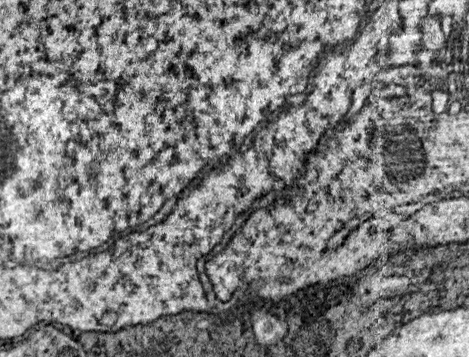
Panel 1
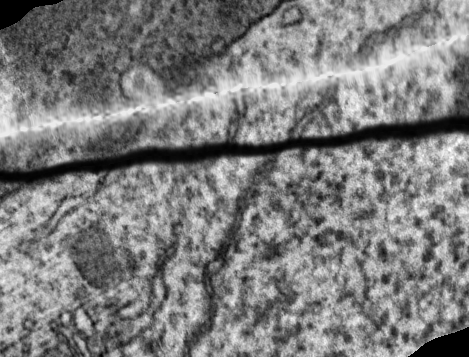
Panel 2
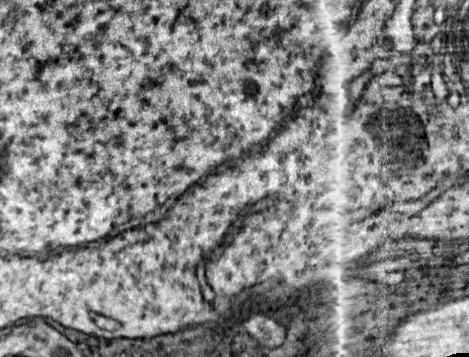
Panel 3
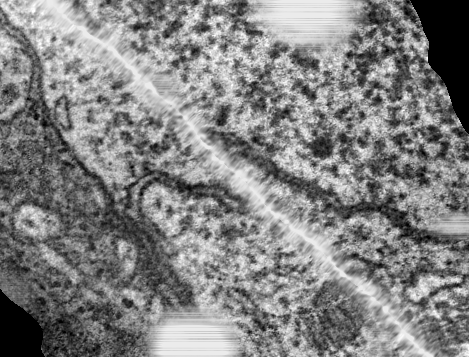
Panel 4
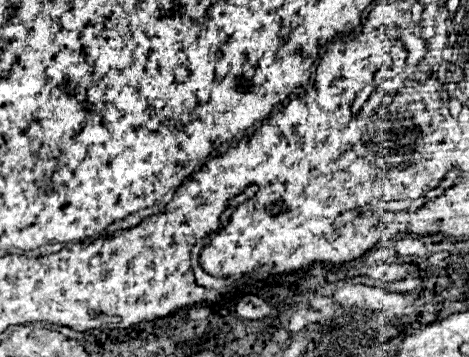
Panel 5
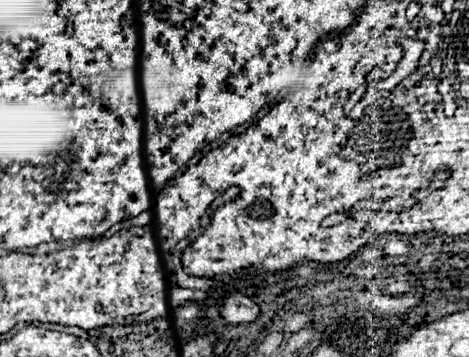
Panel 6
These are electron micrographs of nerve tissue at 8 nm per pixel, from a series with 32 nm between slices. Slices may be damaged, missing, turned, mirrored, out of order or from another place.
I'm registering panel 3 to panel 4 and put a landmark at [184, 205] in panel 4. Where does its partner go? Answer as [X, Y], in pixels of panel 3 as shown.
[241, 248]

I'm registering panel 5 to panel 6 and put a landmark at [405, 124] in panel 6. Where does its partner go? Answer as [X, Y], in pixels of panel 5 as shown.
[412, 123]

